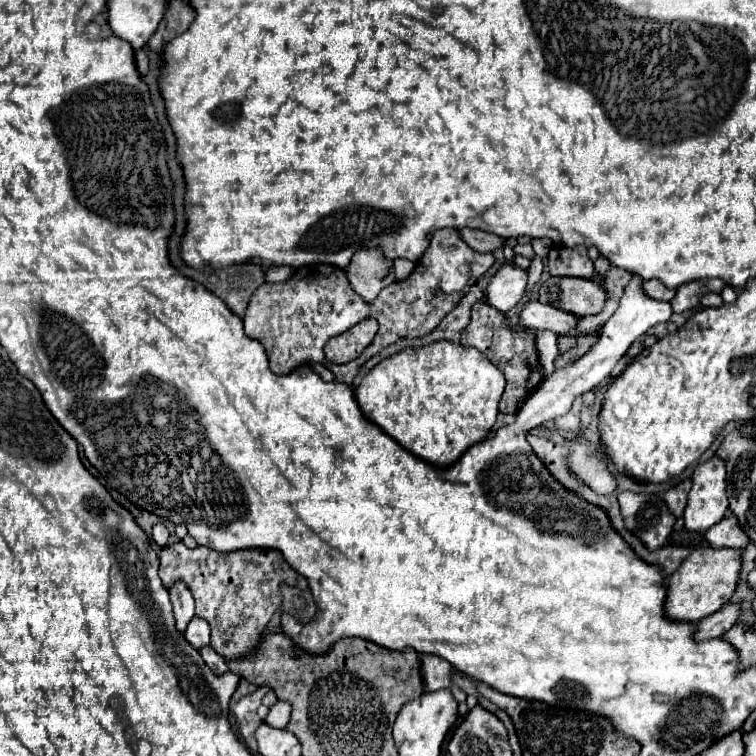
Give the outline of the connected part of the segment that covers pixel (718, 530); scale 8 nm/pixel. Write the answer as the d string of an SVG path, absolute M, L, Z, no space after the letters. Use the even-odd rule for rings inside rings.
M728 512L720 522L716 522L706 532L706 540L710 542L710 546L736 548L736 550L744 550L748 546L748 542L750 542L746 532L738 524L738 518L734 518L732 512Z

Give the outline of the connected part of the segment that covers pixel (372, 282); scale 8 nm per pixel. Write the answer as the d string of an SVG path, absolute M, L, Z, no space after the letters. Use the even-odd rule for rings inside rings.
M376 250L356 252L344 272L352 290L358 292L366 302L374 302L380 290L396 280L392 260L386 260L382 252Z

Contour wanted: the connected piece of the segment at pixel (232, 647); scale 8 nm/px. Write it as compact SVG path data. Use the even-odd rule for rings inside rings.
M182 542L160 550L160 578L164 586L170 586L176 580L186 582L196 600L196 616L206 620L212 628L210 646L224 658L246 656L258 646L262 630L278 610L278 586L282 582L300 590L308 588L308 580L300 576L276 550L248 548L234 552L208 552L204 546L186 548Z

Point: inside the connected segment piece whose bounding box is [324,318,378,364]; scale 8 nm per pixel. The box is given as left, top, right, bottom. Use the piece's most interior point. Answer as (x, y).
(349, 345)

